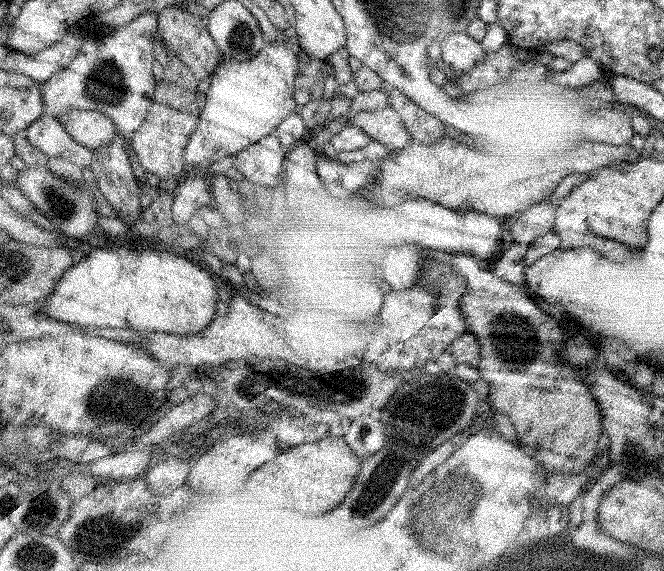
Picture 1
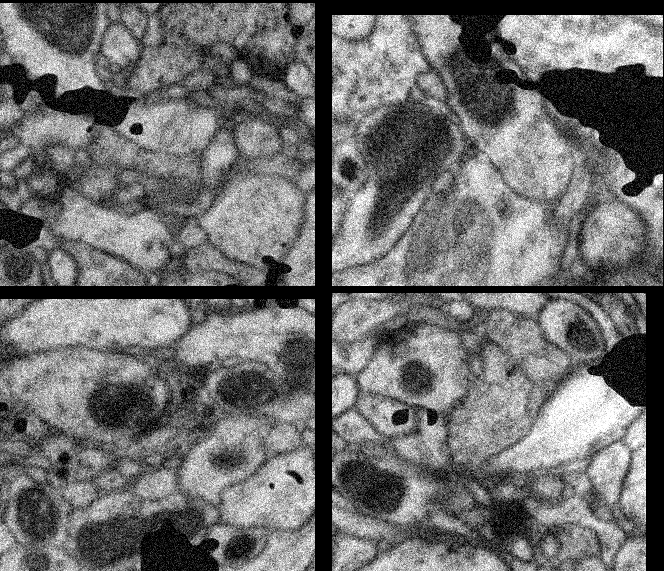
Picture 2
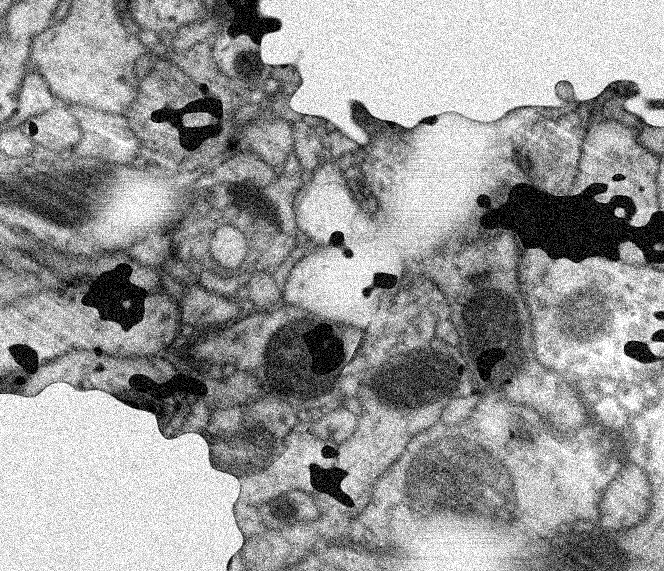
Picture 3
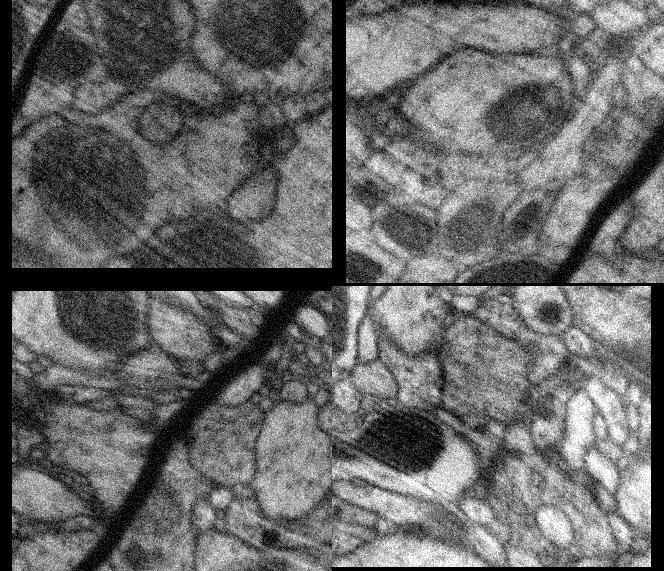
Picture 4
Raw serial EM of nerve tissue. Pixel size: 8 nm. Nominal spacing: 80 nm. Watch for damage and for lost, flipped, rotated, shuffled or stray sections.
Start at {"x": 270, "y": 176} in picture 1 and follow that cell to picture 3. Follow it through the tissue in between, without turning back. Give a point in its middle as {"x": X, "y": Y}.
{"x": 282, "y": 194}

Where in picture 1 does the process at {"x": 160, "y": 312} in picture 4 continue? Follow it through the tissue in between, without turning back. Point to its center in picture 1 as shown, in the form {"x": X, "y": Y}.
{"x": 460, "y": 51}

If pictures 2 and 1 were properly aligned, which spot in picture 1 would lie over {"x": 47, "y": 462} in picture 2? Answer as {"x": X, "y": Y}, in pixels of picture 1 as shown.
{"x": 35, "y": 465}

